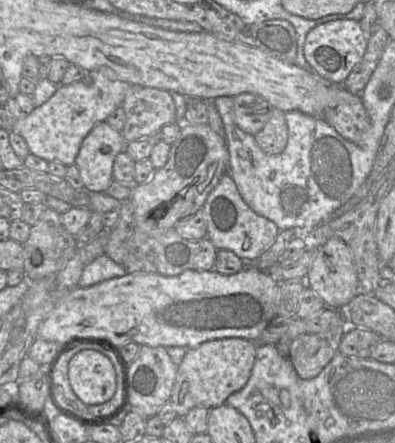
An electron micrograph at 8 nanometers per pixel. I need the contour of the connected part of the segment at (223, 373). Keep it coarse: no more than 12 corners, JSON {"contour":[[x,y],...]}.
{"contour":[[257,342],[188,349],[169,401],[177,416],[225,404],[247,383]]}

